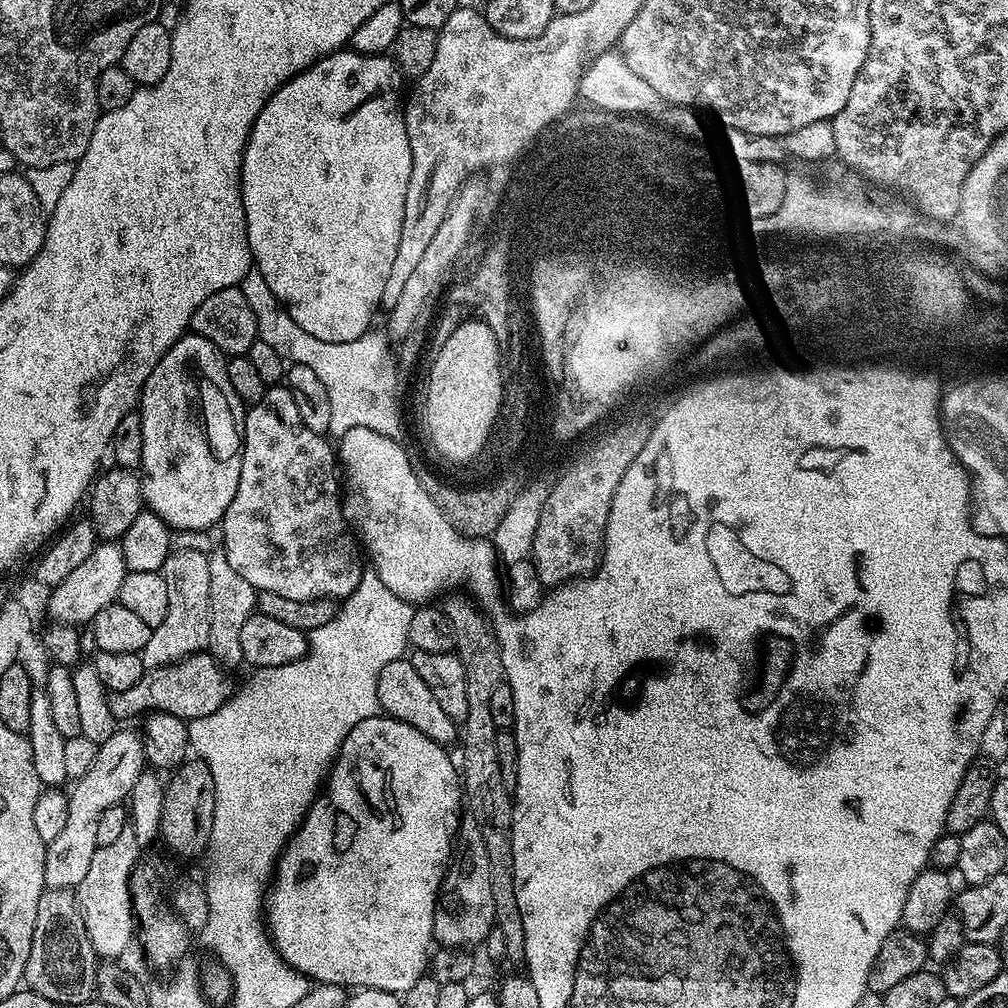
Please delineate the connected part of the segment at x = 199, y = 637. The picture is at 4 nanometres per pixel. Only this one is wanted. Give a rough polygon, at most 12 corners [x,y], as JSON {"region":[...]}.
{"region":[[171,551],[145,669],[207,649],[209,553]]}

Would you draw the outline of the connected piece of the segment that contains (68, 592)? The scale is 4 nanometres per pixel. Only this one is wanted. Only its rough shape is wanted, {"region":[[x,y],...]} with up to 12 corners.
{"region":[[119,543],[47,593],[57,624],[87,625],[117,603],[128,573]]}

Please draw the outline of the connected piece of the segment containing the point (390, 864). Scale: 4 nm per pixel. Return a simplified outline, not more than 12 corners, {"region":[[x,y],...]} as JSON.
{"region":[[383,714],[274,865],[316,984],[426,974],[461,777]]}

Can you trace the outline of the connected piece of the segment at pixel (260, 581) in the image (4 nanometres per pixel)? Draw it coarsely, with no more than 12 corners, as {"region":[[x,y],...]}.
{"region":[[287,386],[244,418],[226,562],[257,592],[358,586],[338,456]]}

